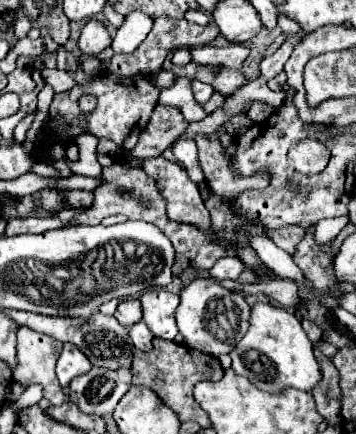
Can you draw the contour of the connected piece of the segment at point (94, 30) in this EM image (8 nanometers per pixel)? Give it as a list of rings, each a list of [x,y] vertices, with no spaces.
[[[88,20],[86,26],[82,28],[80,38],[78,38],[78,46],[84,56],[100,54],[104,48],[110,46],[110,42],[112,42],[112,38],[110,38],[108,30],[98,20]]]

